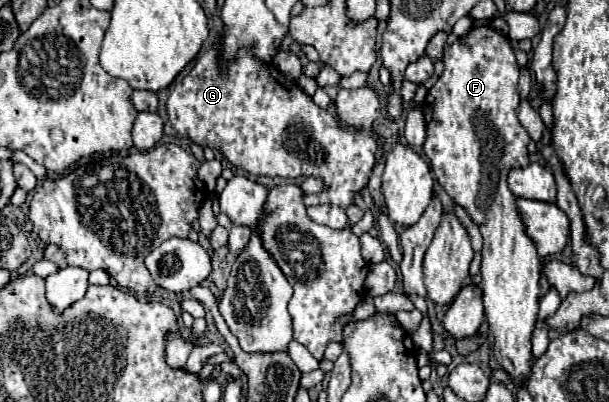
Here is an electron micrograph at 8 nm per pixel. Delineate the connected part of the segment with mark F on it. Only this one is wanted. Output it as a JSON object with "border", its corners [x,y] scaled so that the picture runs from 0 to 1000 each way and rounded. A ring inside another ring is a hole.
{"border":[[[806,65],[777,70],[760,95],[747,100],[731,119],[727,134],[731,174],[714,204],[714,214],[698,239],[698,308],[701,308],[701,348],[695,358],[695,378],[708,403],[708,423],[724,458],[724,468],[747,498],[747,507],[760,512],[770,542],[787,562],[793,587],[793,632],[790,632],[790,692],[793,692],[793,756],[796,786],[803,801],[803,821],[813,841],[810,871],[813,891],[833,920],[833,930],[859,950],[872,930],[872,831],[882,801],[885,776],[885,687],[888,687],[888,647],[882,637],[882,617],[869,592],[862,557],[856,547],[852,517],[846,507],[846,488],[833,463],[833,438],[846,418],[869,413],[865,358],[872,353],[865,323],[852,308],[852,164],[846,134],[839,124],[836,95],[813,80]]]}

